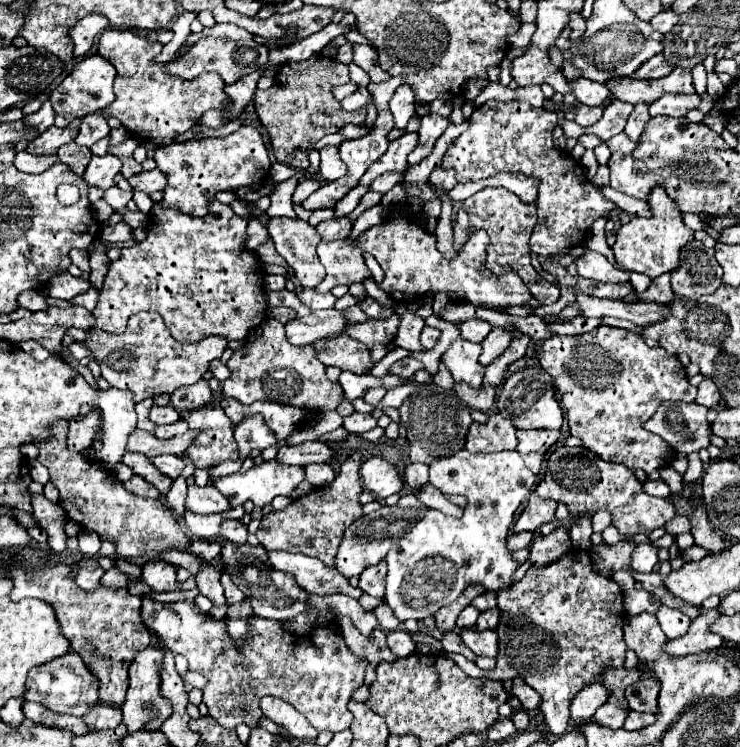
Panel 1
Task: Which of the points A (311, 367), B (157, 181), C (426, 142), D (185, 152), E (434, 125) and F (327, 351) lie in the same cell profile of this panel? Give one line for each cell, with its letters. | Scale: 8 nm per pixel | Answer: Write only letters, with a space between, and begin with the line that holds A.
A
B
C E
D
F

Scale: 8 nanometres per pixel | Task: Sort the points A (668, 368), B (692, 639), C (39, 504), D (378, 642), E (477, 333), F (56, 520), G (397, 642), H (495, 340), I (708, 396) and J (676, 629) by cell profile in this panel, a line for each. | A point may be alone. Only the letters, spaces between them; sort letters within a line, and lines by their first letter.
A
B
C F
D
E
G
H
I
J

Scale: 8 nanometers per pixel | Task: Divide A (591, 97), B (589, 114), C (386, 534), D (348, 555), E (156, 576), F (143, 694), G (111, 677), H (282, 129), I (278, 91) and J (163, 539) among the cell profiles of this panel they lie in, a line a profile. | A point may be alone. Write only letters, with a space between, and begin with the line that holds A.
A
B
C D
E
F
G
H I
J

